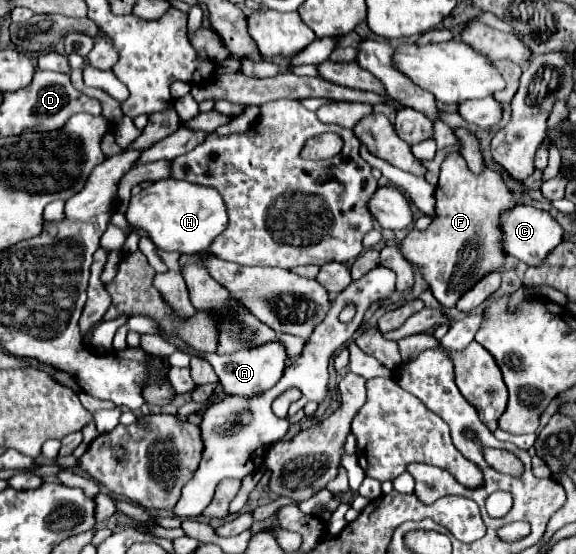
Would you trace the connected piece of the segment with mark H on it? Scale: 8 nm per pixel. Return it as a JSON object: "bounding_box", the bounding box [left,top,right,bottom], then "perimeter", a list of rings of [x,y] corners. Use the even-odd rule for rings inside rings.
{"bounding_box":[127,179,229,253],"perimeter":[[[161,179],[151,187],[141,189],[139,195],[131,197],[127,221],[131,227],[143,227],[151,235],[153,243],[163,251],[201,253],[211,247],[213,239],[221,231],[225,231],[229,217],[217,189],[201,187],[181,179]]]}

